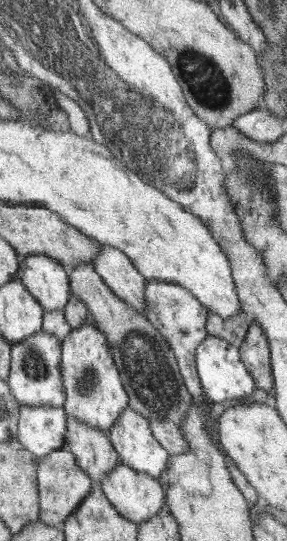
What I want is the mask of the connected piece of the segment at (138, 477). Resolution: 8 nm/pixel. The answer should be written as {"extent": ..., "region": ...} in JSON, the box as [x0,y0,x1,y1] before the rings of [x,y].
{"extent":[101,461,167,523],"region":[[[121,461],[101,484],[109,501],[133,523],[153,519],[165,505],[167,494],[160,480]]]}

